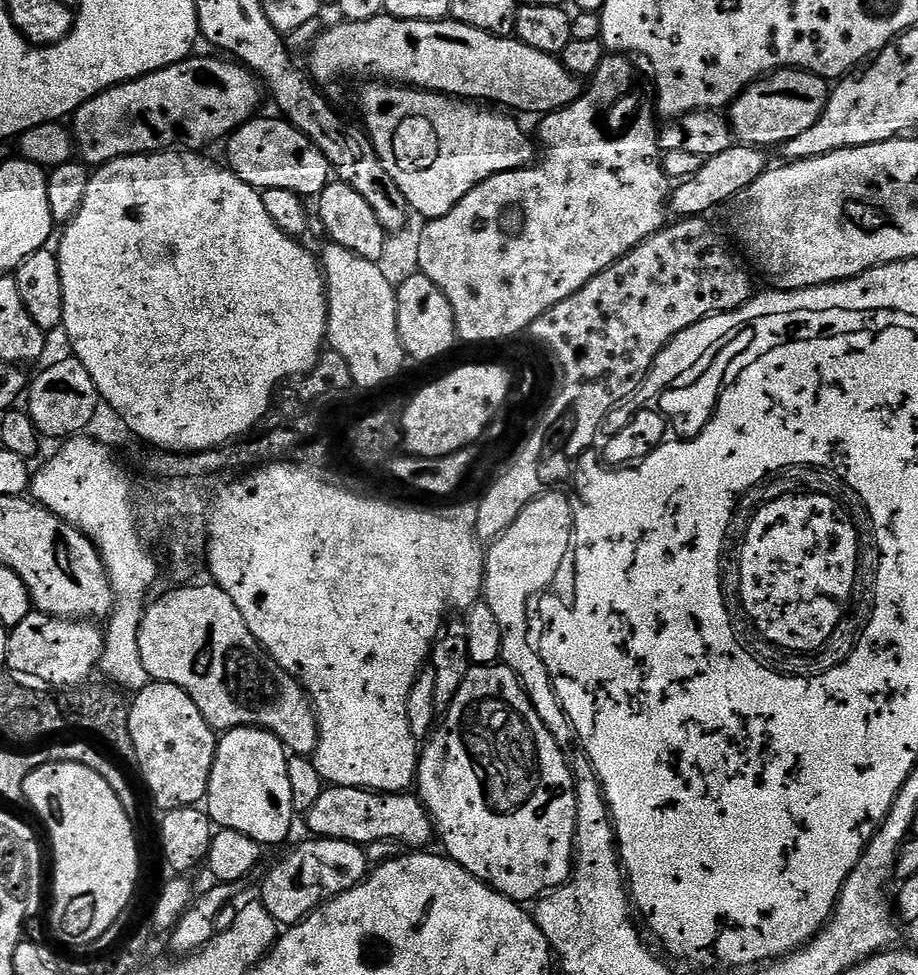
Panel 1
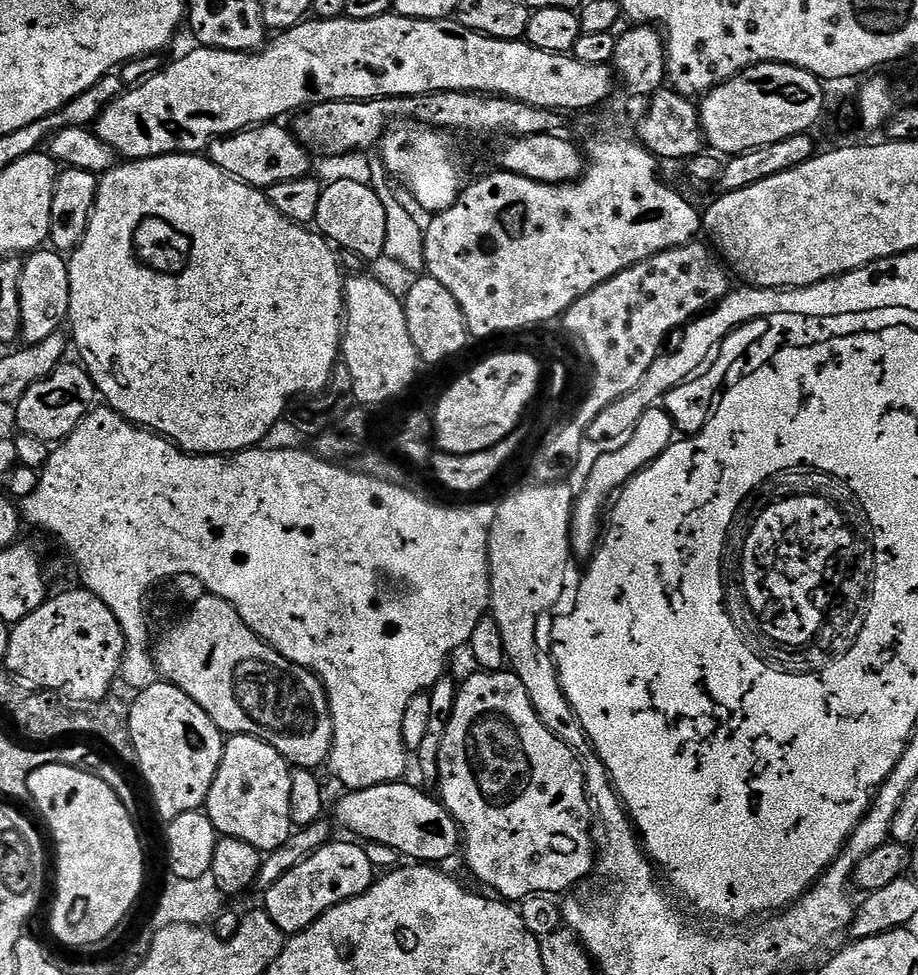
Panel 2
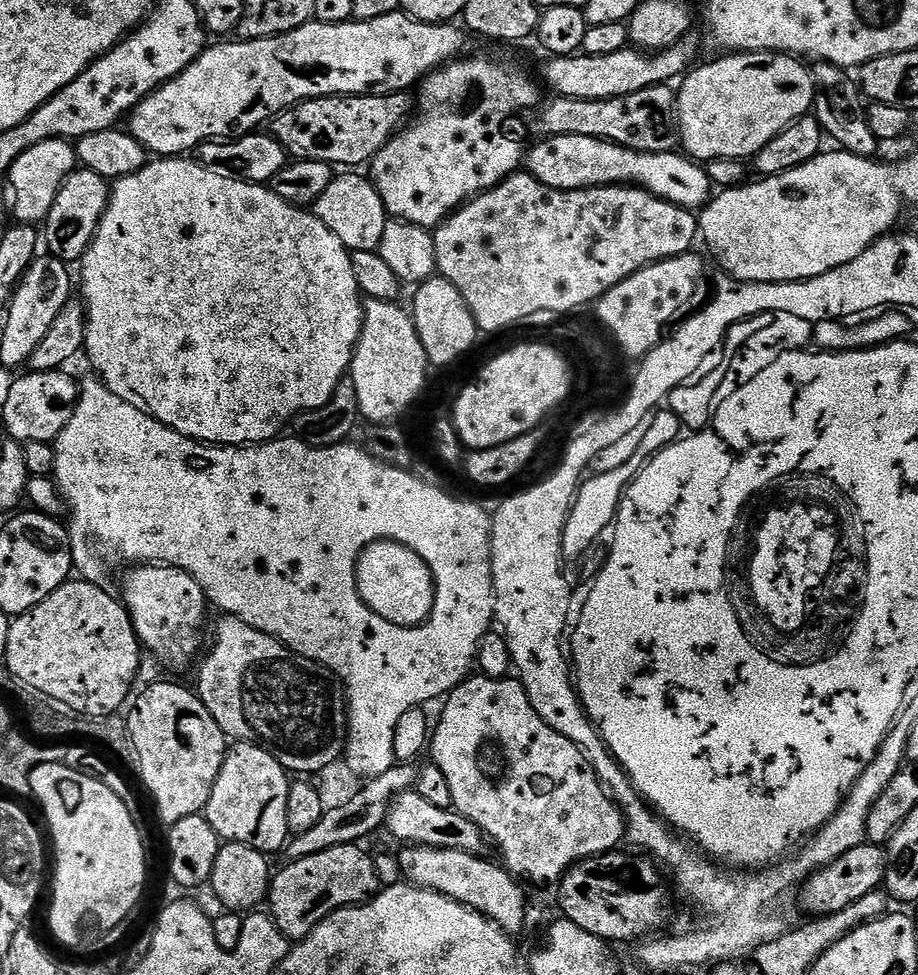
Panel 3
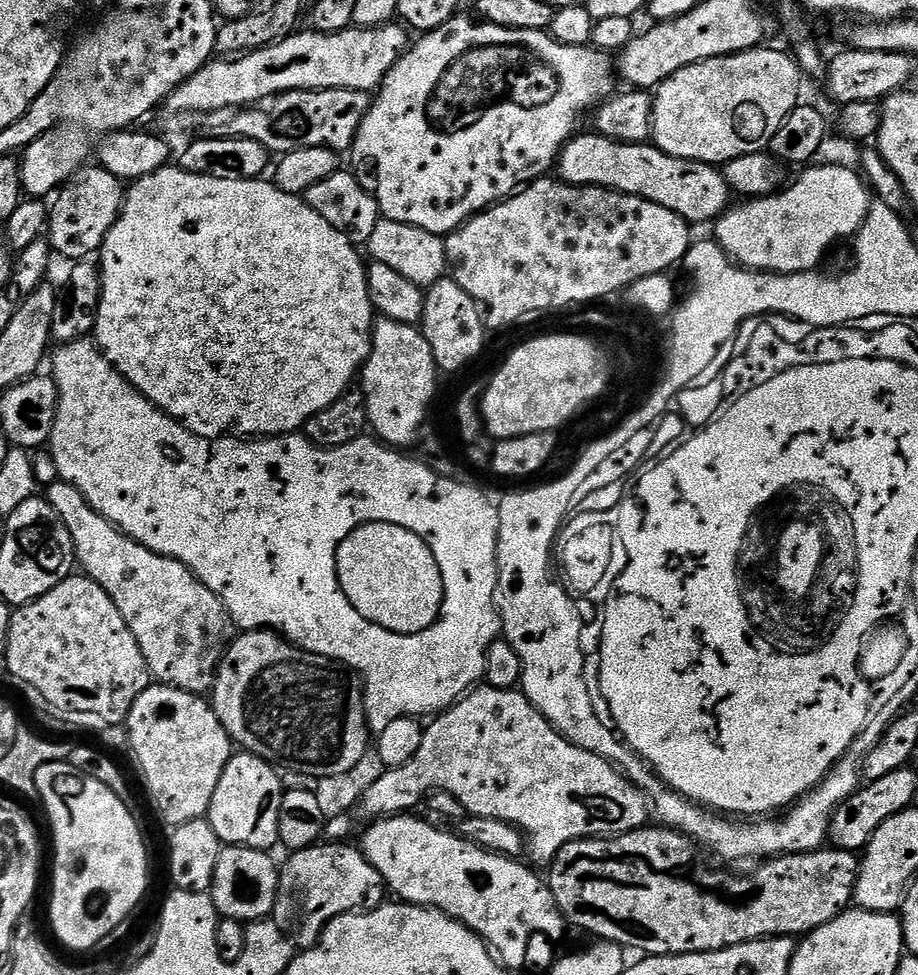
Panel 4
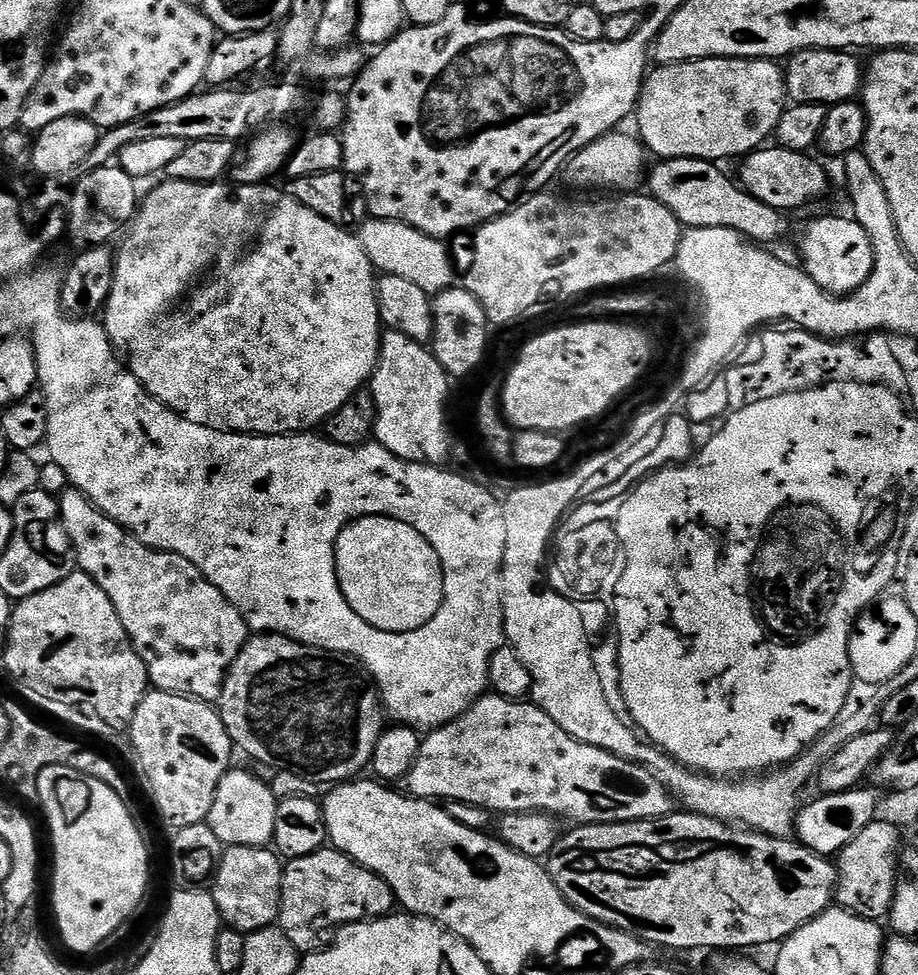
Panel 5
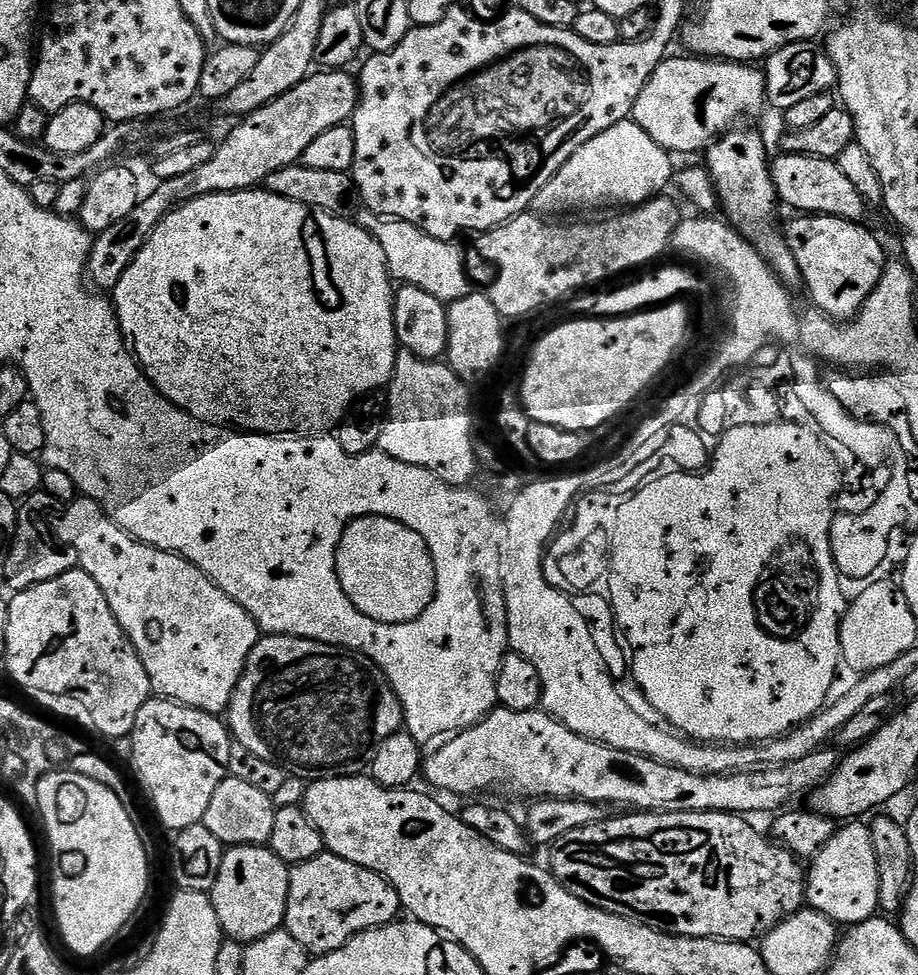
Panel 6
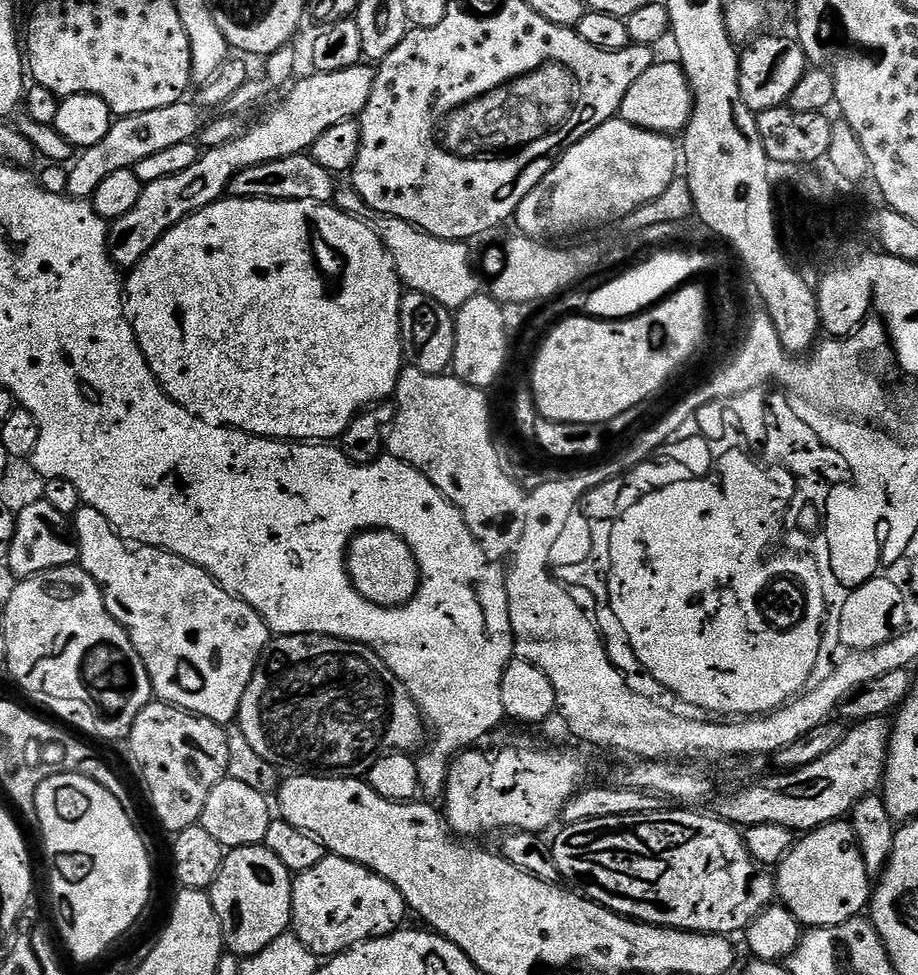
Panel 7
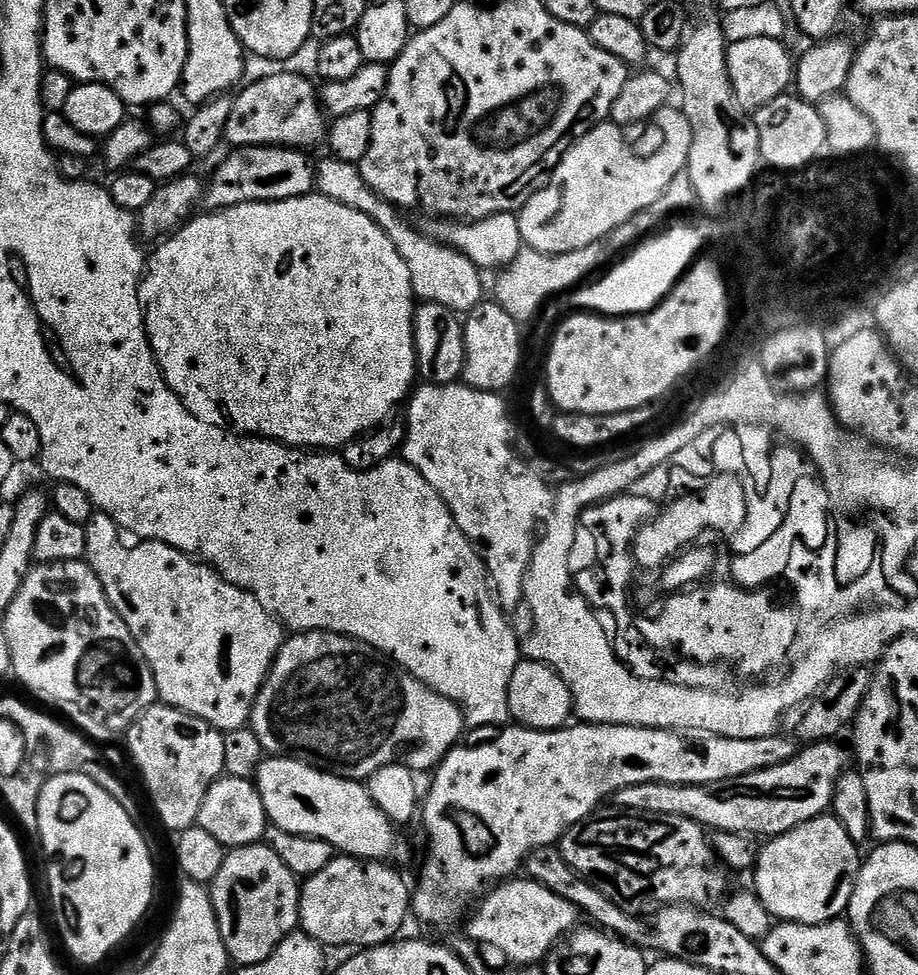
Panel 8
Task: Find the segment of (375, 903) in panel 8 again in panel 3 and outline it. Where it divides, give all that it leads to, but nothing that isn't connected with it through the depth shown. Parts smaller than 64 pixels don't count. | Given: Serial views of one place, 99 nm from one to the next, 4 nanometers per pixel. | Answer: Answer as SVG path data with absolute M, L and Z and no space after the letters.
M343 844L322 850L322 854L310 854L310 858L293 860L285 863L285 868L280 873L273 875L270 880L270 887L266 897L267 907L270 909L272 921L282 930L282 934L288 937L289 941L299 942L305 936L310 935L314 926L318 926L331 912L339 908L350 908L354 904L362 904L372 899L382 887L380 876L376 873L376 864L356 844Z

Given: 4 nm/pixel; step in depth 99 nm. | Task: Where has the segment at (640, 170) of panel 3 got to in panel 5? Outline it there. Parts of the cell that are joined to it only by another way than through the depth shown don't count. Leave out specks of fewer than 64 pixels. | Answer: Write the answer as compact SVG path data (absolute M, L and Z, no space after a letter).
M678 158L677 160L661 159L660 164L652 173L646 176L647 191L655 200L662 202L680 220L685 229L689 228L729 228L739 232L741 237L752 242L768 242L775 236L784 236L788 232L787 215L781 214L778 209L766 206L766 202L758 202L749 192L745 192L735 179L732 180L723 172L719 163L710 160L695 160L694 158Z

